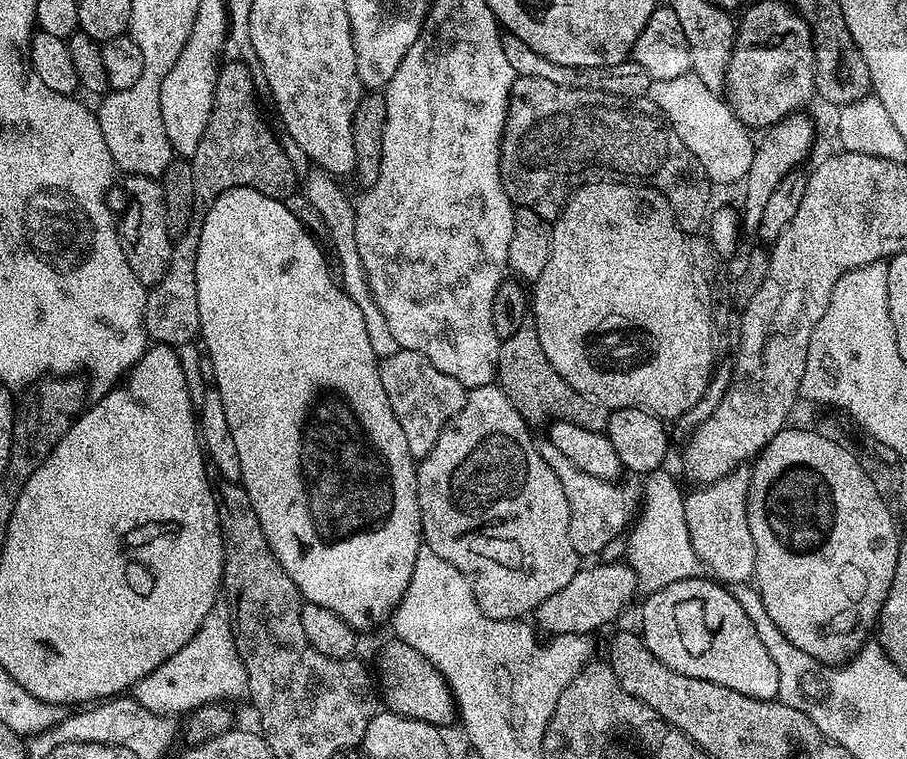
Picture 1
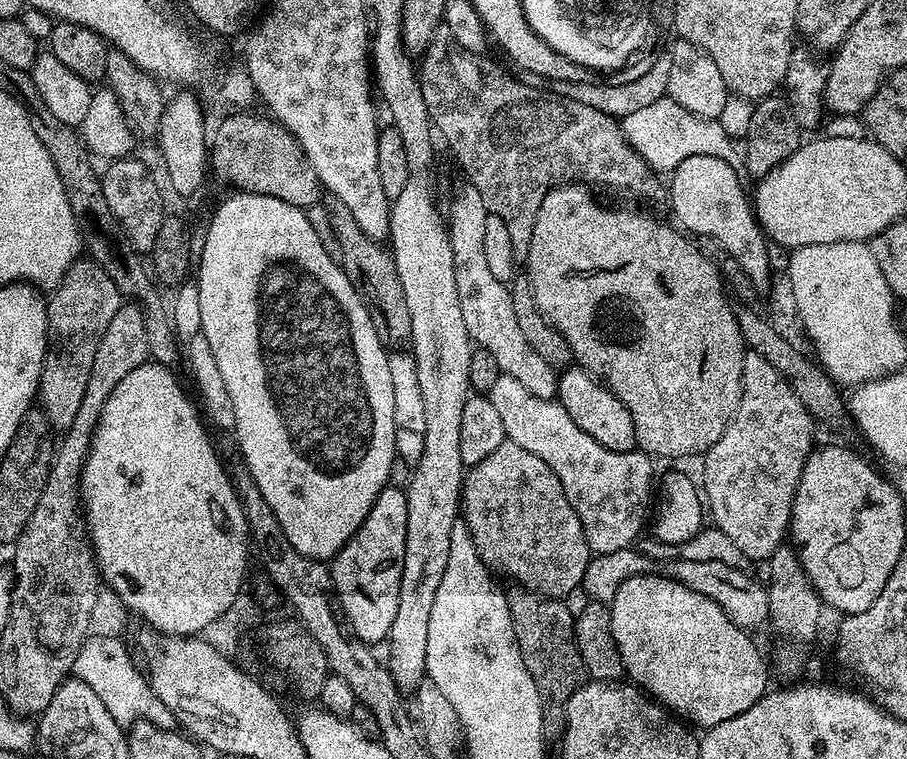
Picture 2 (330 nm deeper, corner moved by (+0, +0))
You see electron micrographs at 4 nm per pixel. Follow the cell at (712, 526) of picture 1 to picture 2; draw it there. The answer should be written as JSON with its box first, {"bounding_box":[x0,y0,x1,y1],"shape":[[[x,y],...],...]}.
{"bounding_box":[702,351,814,562],"shape":[[[745,351],[740,404],[736,407],[732,421],[726,426],[722,438],[718,438],[718,442],[714,442],[714,446],[710,446],[702,456],[702,496],[706,501],[706,512],[711,523],[718,530],[722,530],[722,534],[726,534],[726,538],[730,538],[730,542],[734,542],[734,546],[738,546],[738,550],[742,550],[742,554],[746,554],[749,561],[767,562],[774,550],[781,548],[789,535],[794,494],[798,490],[806,458],[814,451],[812,427],[812,416],[806,406],[802,406],[798,394],[788,384],[788,379],[774,366],[770,366],[770,362],[762,358],[762,354]]]}

